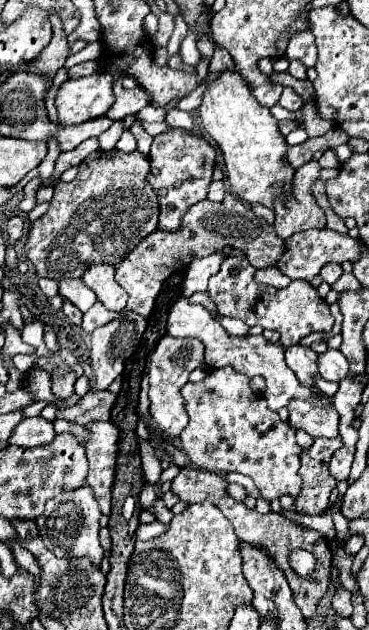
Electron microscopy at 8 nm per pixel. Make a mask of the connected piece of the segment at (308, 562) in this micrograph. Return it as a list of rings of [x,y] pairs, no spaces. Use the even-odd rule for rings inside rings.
[[[291,550],[289,566],[295,570],[295,574],[299,574],[301,578],[307,578],[315,570],[315,556],[311,556],[305,550]]]

